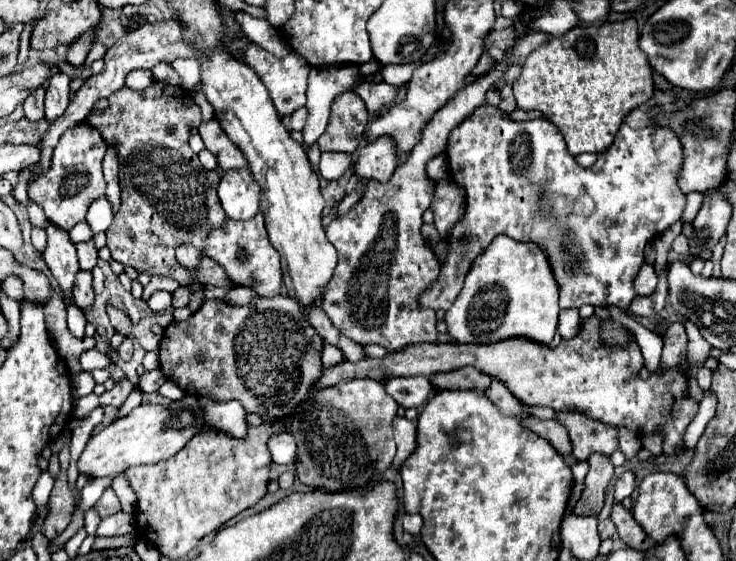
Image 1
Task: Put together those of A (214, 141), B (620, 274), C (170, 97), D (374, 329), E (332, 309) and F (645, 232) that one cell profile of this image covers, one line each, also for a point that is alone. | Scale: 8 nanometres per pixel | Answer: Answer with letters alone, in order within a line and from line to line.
A
B F
C
D E

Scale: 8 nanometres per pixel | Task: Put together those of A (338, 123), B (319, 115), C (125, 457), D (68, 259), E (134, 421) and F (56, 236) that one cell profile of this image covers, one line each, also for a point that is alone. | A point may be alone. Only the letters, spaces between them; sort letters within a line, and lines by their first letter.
A
B
C E
D F

